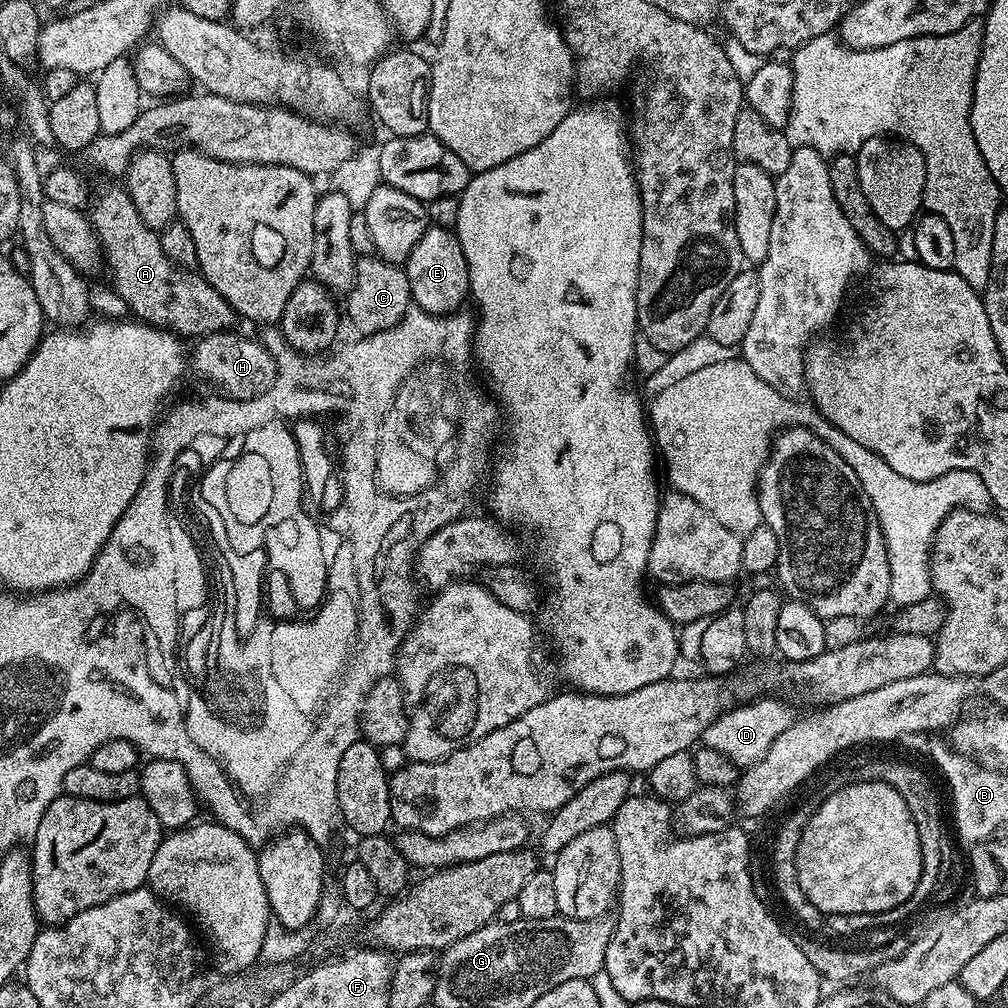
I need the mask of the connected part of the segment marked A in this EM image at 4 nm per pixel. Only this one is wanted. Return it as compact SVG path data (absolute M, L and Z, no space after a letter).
M123 187L104 188L100 196L91 201L90 223L96 231L96 241L100 243L103 263L108 263L108 272L112 275L112 288L120 295L120 300L133 312L137 321L151 324L165 330L171 330L181 338L194 336L201 338L235 329L238 323L236 311L228 305L226 298L210 286L210 282L200 275L199 271L187 272L184 268L175 268L170 257L164 253L160 245L157 229L146 226L142 222L142 214L134 206Z

